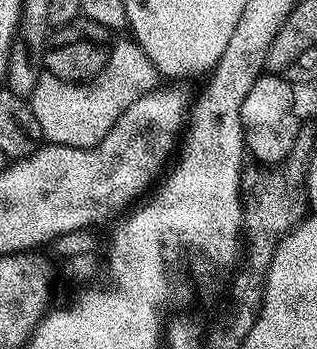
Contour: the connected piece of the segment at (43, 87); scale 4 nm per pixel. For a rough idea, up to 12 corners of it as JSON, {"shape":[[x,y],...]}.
{"shape":[[111,45],[90,81],[43,71],[28,105],[47,143],[93,148],[160,82]]}

